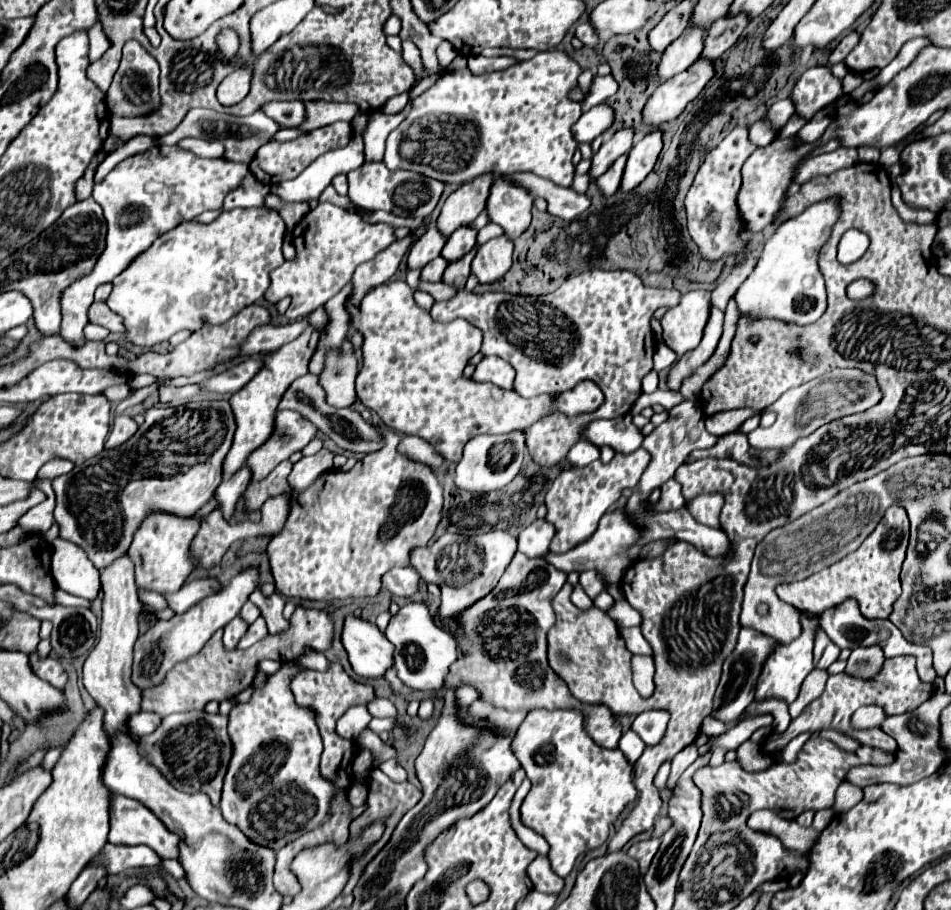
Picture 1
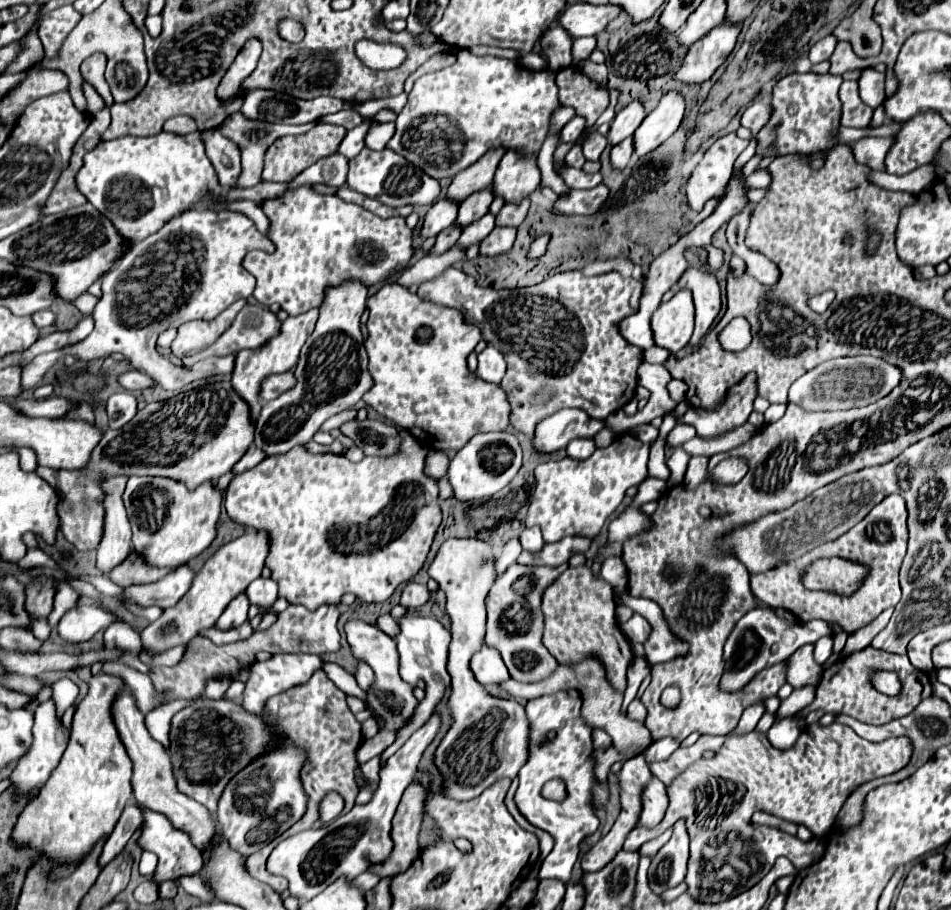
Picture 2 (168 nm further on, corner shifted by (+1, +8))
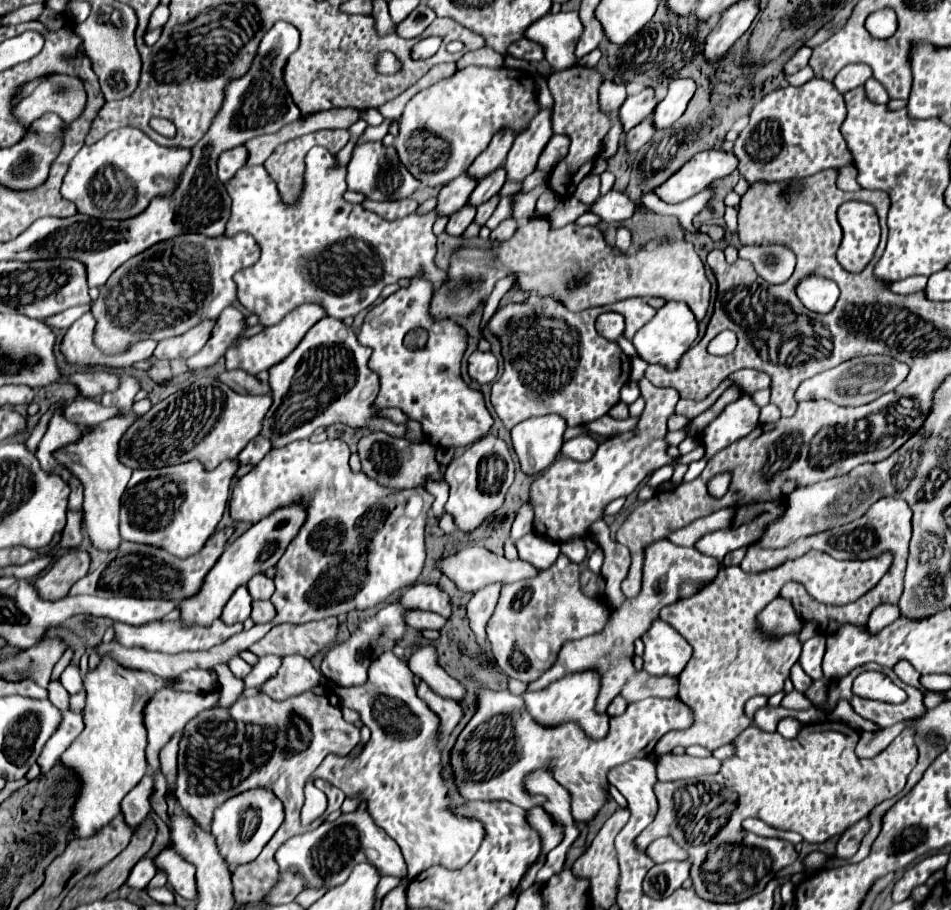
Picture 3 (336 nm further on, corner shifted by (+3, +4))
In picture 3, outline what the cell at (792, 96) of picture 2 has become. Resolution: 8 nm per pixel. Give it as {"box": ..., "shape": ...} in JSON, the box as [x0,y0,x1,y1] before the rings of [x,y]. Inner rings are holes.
{"box":[734,79,852,181],"shape":[[[810,79],[800,87],[784,87],[762,97],[752,113],[748,127],[734,143],[734,153],[740,159],[740,173],[754,181],[784,181],[794,177],[810,177],[830,167],[852,165],[852,153],[840,133],[846,117],[842,93],[830,83]]]}

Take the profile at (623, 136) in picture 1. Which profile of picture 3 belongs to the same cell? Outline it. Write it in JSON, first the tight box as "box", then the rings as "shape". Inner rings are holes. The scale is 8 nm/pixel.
{"box":[620,89,656,133],"shape":[[[644,89],[638,95],[630,95],[620,107],[620,123],[624,133],[636,127],[642,119],[646,119],[654,111],[654,107],[656,107],[656,99],[652,89]]]}

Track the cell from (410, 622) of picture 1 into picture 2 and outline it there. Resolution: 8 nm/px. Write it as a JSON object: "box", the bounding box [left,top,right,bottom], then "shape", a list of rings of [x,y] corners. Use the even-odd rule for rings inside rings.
{"box":[381,615,450,763],"shape":[[[406,615],[400,619],[400,635],[396,637],[398,643],[398,653],[400,653],[400,677],[413,687],[416,687],[420,679],[426,685],[426,699],[420,701],[412,721],[398,731],[396,741],[384,751],[381,755],[381,763],[390,758],[416,729],[420,729],[426,719],[432,715],[432,709],[440,703],[440,699],[444,697],[446,687],[450,685],[450,675],[446,671],[446,661],[448,661],[448,645],[450,645],[450,631],[438,623],[436,619],[430,617],[414,617],[414,615]]]}

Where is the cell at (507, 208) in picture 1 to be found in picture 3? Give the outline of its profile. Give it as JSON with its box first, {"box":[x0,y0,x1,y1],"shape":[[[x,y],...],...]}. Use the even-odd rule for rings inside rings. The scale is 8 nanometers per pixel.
{"box":[504,111,552,181],"shape":[[[540,111],[534,119],[532,125],[524,133],[520,133],[508,151],[504,169],[506,169],[506,179],[508,181],[522,181],[526,179],[532,171],[536,171],[538,157],[546,143],[552,137],[552,123],[550,123],[550,113]]]}

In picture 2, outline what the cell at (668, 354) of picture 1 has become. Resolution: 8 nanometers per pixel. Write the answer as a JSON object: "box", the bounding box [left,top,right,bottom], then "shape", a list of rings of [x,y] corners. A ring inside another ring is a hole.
{"box":[644,345,670,363],"shape":[[[654,345],[654,347],[650,347],[650,349],[644,351],[644,361],[648,361],[648,363],[664,363],[668,355],[670,355],[670,353],[668,353],[666,349]]]}

